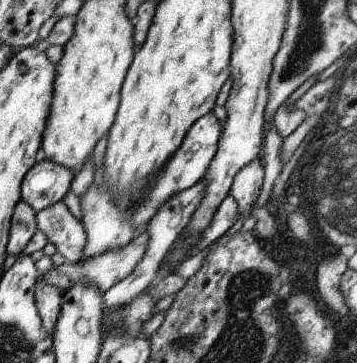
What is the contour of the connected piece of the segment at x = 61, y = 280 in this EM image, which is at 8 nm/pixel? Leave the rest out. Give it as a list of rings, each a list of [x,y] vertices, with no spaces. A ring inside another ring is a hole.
[[[144,229],[142,232],[131,241],[130,244],[119,250],[113,250],[112,252],[106,252],[95,258],[89,258],[88,260],[82,259],[80,262],[72,264],[66,262],[64,265],[58,268],[54,268],[49,272],[43,273],[44,282],[56,286],[62,293],[69,290],[72,284],[75,284],[78,280],[84,280],[90,282],[95,286],[98,286],[103,293],[106,293],[107,289],[110,289],[113,285],[120,283],[123,279],[126,279],[135,269],[136,266],[142,261],[144,254],[148,247],[149,233]]]

